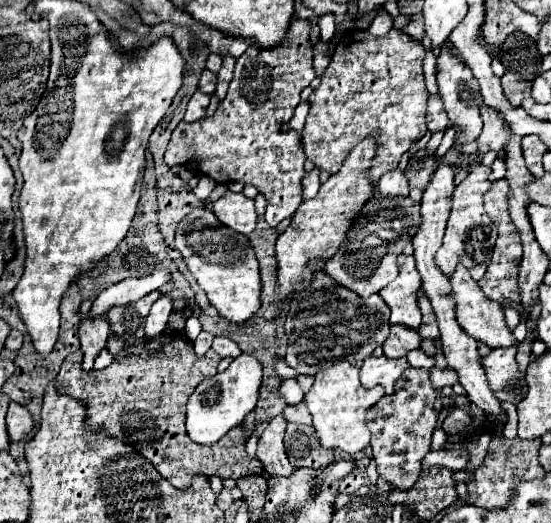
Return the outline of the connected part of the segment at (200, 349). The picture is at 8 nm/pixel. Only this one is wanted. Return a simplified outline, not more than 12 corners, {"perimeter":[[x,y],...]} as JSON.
{"perimeter":[[202,333],[192,341],[194,353],[204,357],[212,347],[212,333]]}

